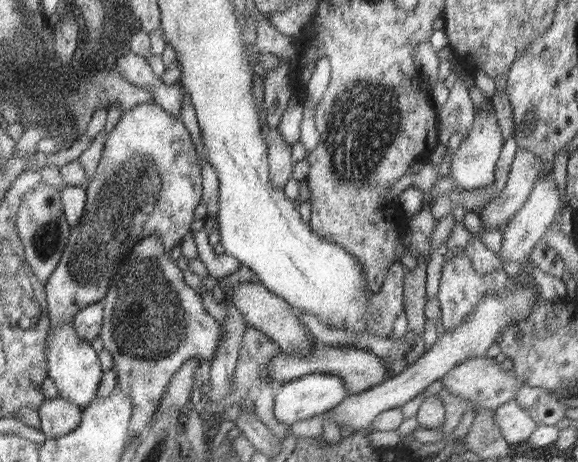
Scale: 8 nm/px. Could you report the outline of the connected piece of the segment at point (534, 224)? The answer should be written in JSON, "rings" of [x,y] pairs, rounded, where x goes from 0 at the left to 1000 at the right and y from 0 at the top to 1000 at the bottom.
{"rings":[[[953,370],[946,372],[927,396],[924,413],[919,418],[919,426],[910,435],[910,444],[896,457],[896,463],[874,489],[872,498],[872,524],[869,524],[867,543],[862,552],[870,561],[870,567],[886,569],[912,569],[919,571],[915,556],[924,535],[943,515],[955,483],[962,478],[965,459],[972,450],[972,418],[969,418],[969,405],[962,396]]]}

